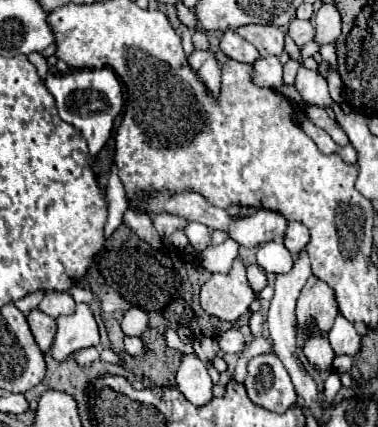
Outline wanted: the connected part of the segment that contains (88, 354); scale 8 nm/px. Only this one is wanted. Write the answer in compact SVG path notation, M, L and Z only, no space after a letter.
M89 347L89 349L77 351L73 357L75 357L75 361L77 361L81 367L87 367L87 365L91 365L95 359L99 359L99 351L97 351L95 347Z

